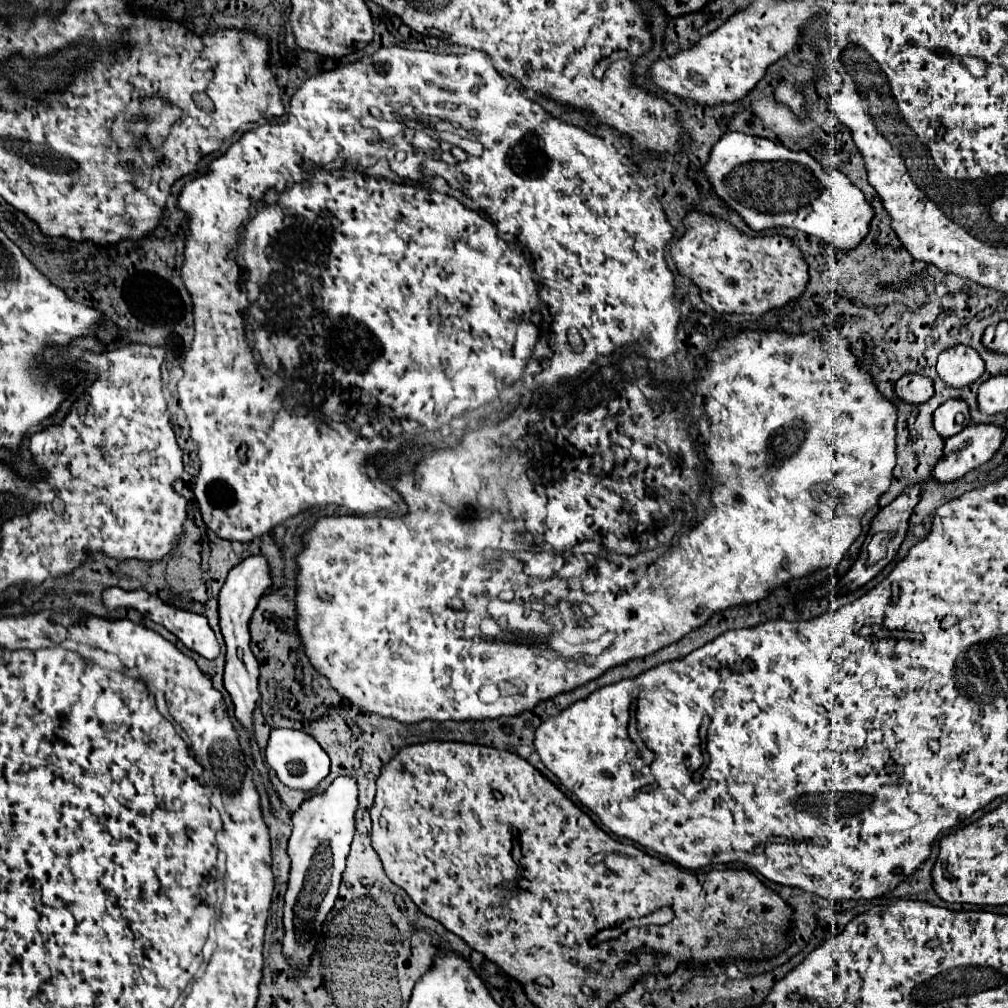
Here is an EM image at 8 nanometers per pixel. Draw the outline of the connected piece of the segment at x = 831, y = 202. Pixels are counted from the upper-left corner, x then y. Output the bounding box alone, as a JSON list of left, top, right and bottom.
[701,133,873,251]

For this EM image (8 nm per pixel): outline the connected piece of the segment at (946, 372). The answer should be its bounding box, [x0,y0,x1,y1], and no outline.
[937,345,983,389]

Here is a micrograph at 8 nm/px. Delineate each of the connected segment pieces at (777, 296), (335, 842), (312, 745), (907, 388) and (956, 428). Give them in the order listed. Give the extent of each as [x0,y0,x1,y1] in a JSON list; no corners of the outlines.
[[671,211,809,315],[283,777,357,963],[265,729,329,791],[895,375,933,405],[933,401,969,439]]

